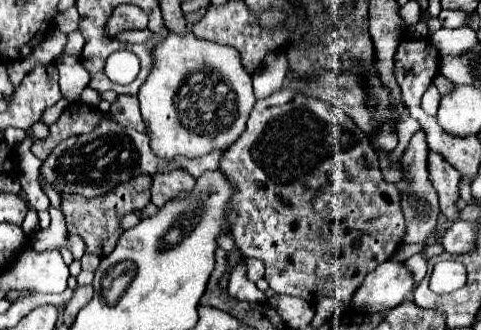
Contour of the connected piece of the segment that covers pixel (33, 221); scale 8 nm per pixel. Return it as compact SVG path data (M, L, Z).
M29 210L26 214L26 217L22 223L22 229L27 234L32 236L36 232L40 231L39 219L37 211Z

